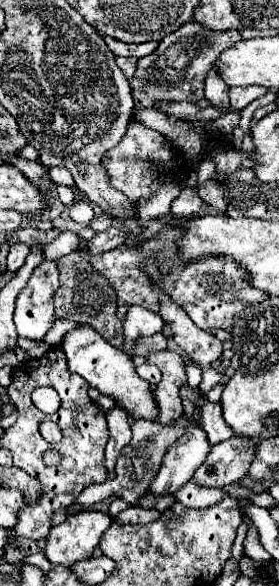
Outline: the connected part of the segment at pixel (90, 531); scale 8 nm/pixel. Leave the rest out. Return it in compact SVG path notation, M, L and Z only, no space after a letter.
M79 511L79 513L71 513L65 523L55 525L47 537L47 547L45 547L45 555L49 559L49 563L53 567L73 567L73 563L79 563L83 559L89 559L95 551L95 547L101 541L101 535L105 533L105 529L111 525L111 517L99 511Z

